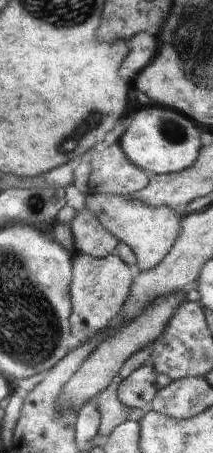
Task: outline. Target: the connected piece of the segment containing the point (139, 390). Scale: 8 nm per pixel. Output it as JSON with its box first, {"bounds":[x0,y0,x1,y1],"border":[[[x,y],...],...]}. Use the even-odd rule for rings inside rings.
{"bounds":[119,362,158,412],"border":[[[147,362],[143,367],[139,367],[125,377],[119,387],[119,398],[129,408],[137,407],[148,412],[152,405],[153,397],[156,396],[158,388],[155,384],[157,381],[157,370],[151,362]]]}

